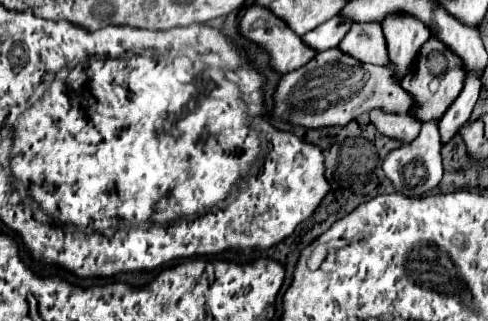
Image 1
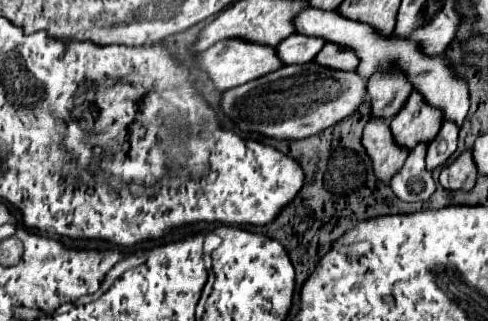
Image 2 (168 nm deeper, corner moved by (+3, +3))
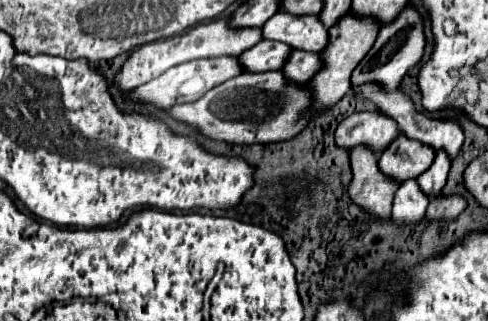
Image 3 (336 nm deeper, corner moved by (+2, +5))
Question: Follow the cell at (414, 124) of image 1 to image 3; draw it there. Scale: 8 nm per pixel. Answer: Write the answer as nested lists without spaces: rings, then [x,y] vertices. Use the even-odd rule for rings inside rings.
[[[357,146],[357,150],[351,150],[353,180],[349,194],[353,202],[357,202],[363,210],[385,218],[391,214],[393,196],[399,186],[397,182],[389,182],[389,178],[381,174],[377,162],[379,156],[373,154],[369,146]]]

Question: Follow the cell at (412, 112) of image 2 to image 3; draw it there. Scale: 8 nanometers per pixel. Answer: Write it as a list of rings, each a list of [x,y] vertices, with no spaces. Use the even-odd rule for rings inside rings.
[[[399,134],[379,156],[379,168],[383,174],[395,178],[397,182],[405,182],[409,178],[417,178],[425,172],[435,158],[433,146],[425,146],[423,142],[413,142]]]

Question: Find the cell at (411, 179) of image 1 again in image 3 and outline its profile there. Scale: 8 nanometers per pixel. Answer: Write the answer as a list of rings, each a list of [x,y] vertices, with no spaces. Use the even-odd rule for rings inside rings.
[[[417,180],[403,182],[395,192],[393,200],[393,220],[397,222],[417,222],[425,216],[429,204],[429,196],[417,186]]]

